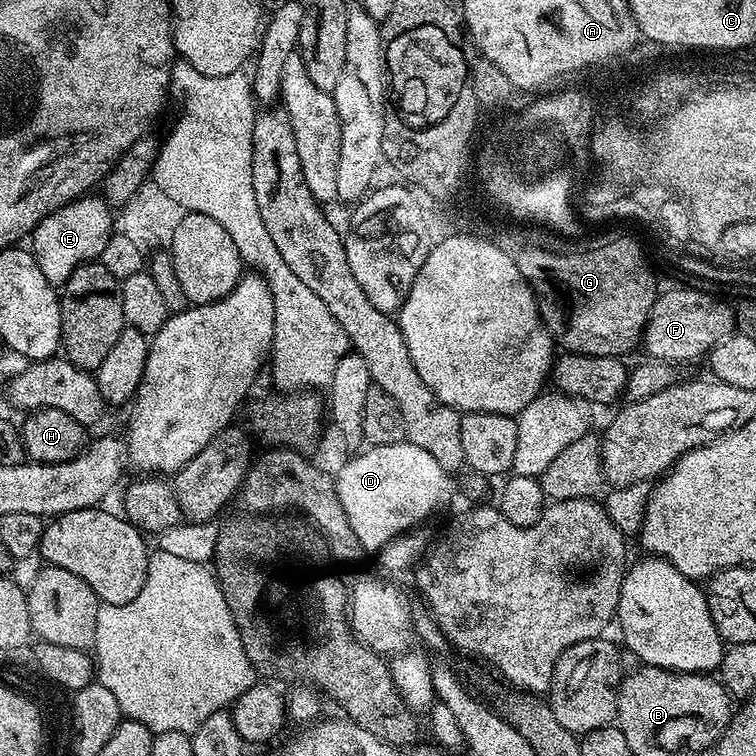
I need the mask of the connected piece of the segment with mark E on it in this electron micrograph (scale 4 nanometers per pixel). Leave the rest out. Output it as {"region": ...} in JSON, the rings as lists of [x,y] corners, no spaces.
{"region":[[[85,194],[62,205],[38,222],[30,234],[30,251],[50,283],[64,285],[74,270],[95,261],[104,253],[106,242],[114,235],[114,223],[105,211],[108,203],[103,195]]]}

